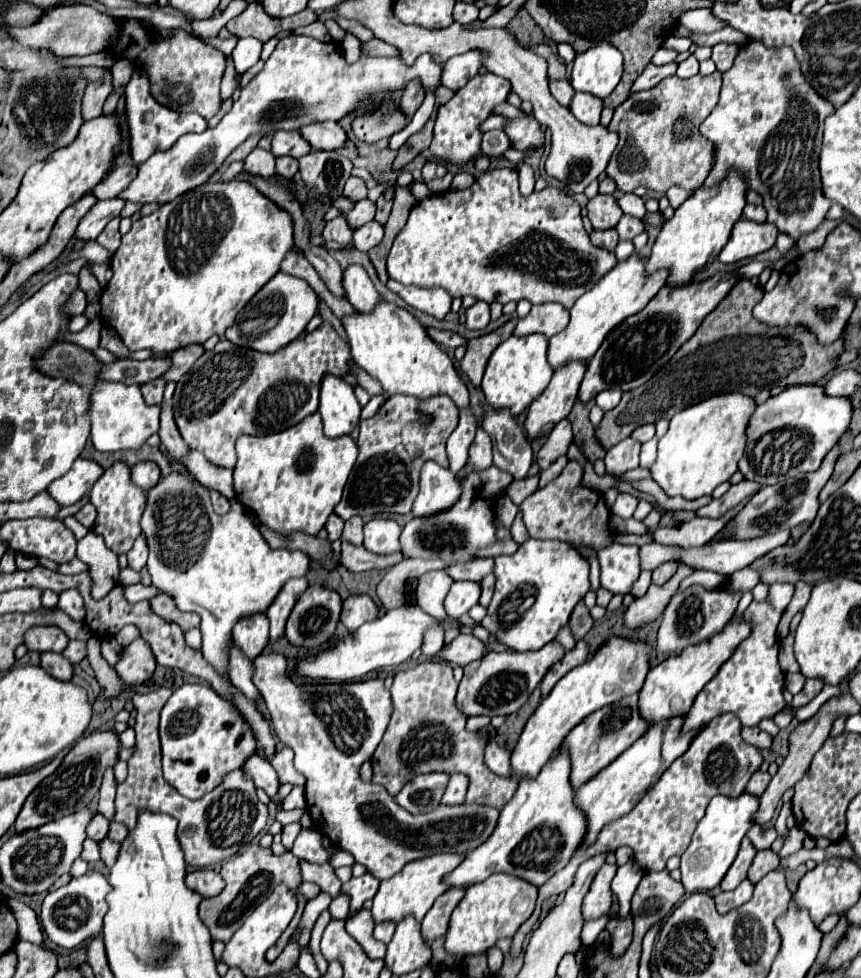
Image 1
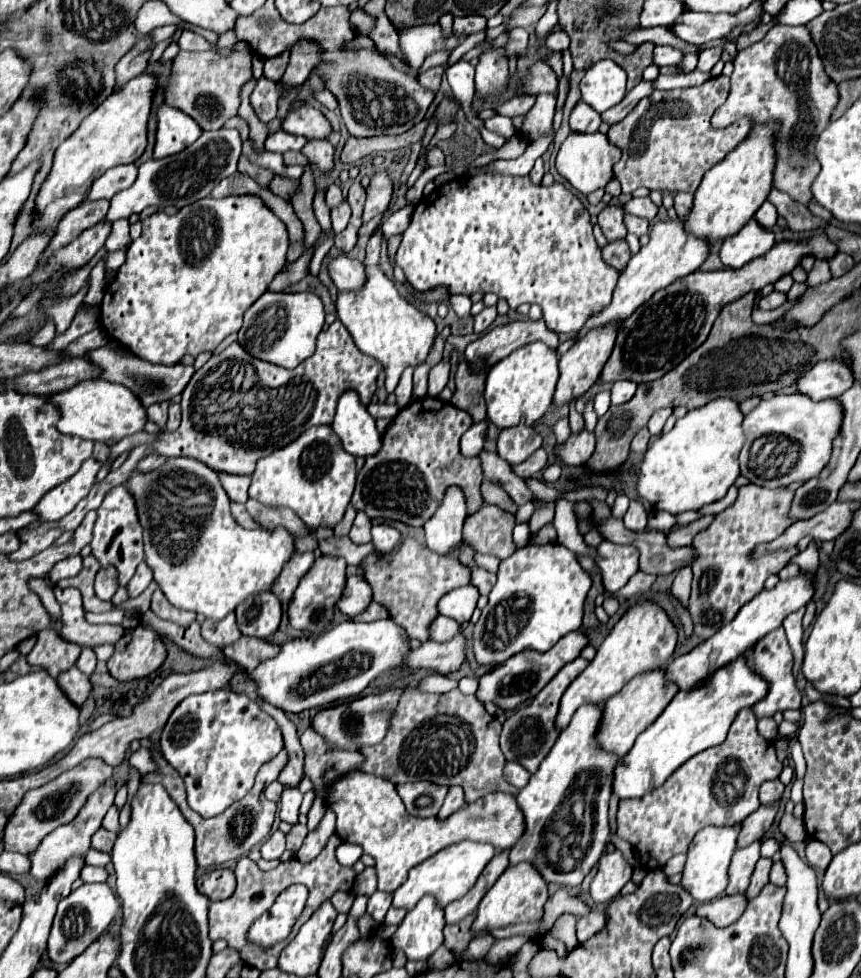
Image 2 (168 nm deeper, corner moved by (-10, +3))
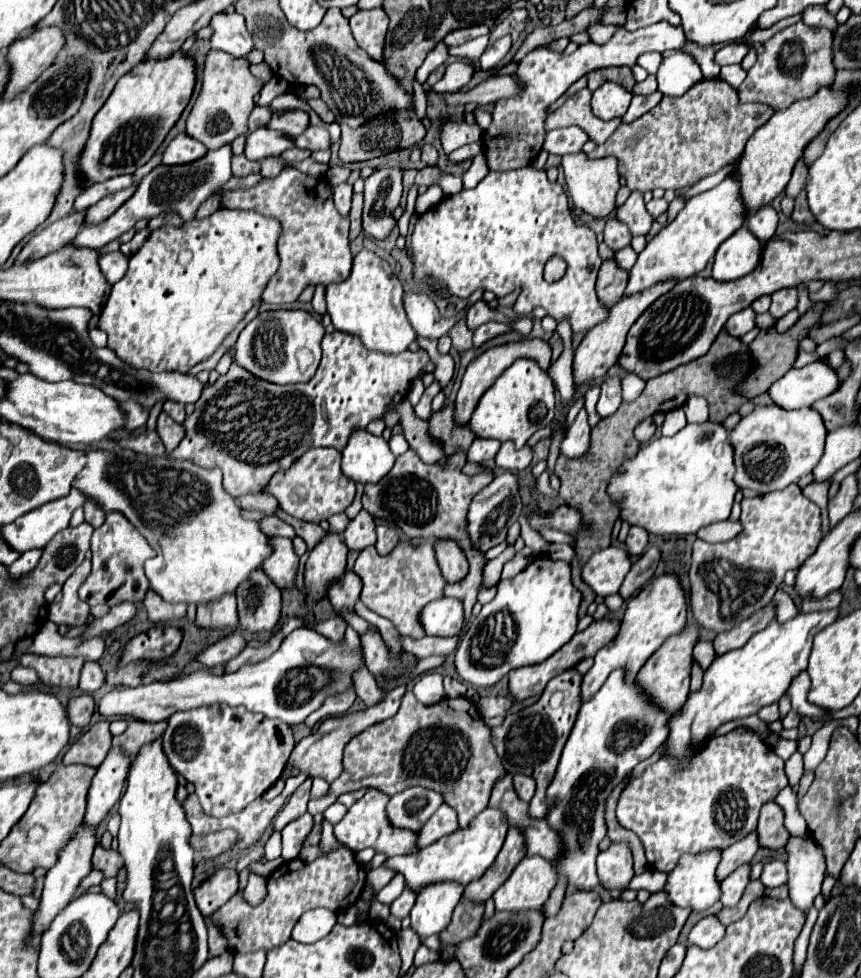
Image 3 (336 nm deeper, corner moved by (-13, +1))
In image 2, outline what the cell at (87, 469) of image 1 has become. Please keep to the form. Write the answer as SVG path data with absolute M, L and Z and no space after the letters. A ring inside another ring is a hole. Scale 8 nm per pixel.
M89 459L69 481L45 493L37 509L33 509L33 513L37 515L37 521L49 523L69 515L77 507L77 503L89 495L89 489L93 487L93 481L99 469L101 469L101 463L95 459Z

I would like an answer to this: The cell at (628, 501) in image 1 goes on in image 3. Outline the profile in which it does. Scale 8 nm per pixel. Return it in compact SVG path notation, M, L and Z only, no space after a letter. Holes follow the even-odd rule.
M632 525L628 531L628 537L626 537L628 553L630 555L642 555L646 549L646 543L648 543L648 531L644 531L638 525Z

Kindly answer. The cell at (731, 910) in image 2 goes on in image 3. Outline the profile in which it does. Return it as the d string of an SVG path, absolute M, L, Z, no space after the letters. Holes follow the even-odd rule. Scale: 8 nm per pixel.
M708 915L694 925L694 929L690 931L688 943L696 943L698 947L710 949L724 937L724 933L726 933L726 927L720 923L718 915Z

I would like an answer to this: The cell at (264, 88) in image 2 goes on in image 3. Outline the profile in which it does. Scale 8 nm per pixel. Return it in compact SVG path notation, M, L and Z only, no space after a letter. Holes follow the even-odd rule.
M256 105L256 107L252 109L252 113L250 113L248 131L252 133L252 131L256 131L258 127L266 127L268 121L270 121L270 117L272 117L272 109L270 109L270 105L266 105L266 107Z

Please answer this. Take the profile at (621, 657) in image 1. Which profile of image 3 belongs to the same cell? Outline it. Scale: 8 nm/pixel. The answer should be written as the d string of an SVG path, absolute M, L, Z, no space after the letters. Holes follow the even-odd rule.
M662 575L654 581L650 581L636 597L632 597L628 601L618 635L606 647L602 647L598 651L598 655L594 657L592 669L582 679L582 691L580 691L582 701L588 701L604 685L606 677L614 669L622 669L626 683L632 683L636 679L636 673L640 671L640 667L648 661L648 657L668 637L678 635L686 627L686 611L688 611L688 607L686 607L684 591L674 575Z

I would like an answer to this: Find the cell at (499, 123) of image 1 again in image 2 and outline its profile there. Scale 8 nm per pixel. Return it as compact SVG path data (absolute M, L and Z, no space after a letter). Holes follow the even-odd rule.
M457 61L455 65L447 67L445 77L447 77L455 97L459 99L467 120L476 128L484 125L484 120L479 119L474 109L471 109L471 99L473 99L475 93L475 67L467 61Z

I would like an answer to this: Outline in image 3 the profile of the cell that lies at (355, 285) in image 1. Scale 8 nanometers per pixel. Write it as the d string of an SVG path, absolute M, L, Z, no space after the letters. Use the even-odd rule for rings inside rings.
M288 165L276 179L262 179L250 189L228 191L222 199L222 207L252 209L264 217L276 217L282 225L282 235L278 239L278 255L282 263L264 289L264 303L292 303L306 285L330 285L348 279L352 271L348 219L338 215L326 179L304 175Z

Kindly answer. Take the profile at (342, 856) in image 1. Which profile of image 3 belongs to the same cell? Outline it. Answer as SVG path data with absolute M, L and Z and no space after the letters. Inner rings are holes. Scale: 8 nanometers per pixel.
M484 809L466 829L458 829L458 831L446 835L444 839L438 839L436 843L428 845L418 855L388 857L384 861L384 867L400 871L406 877L408 889L412 889L414 893L418 893L420 889L424 889L428 885L444 883L444 881L468 885L470 881L480 879L486 873L486 869L494 863L496 855L502 849L506 831L508 831L508 825L500 817L500 813L496 809Z

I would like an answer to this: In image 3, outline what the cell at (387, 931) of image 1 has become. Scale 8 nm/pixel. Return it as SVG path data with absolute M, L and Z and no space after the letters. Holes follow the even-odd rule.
M404 889L404 893L402 893L402 895L400 895L392 905L390 905L392 915L394 915L394 917L398 917L398 919L408 917L410 909L414 907L414 901L416 901L416 895L412 895L412 891Z

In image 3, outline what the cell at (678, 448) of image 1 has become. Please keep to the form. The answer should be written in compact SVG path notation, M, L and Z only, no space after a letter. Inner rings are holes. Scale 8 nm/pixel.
M704 421L704 423L688 423L672 437L658 437L650 439L646 445L640 447L630 463L624 463L620 475L612 477L608 493L614 501L622 503L620 517L626 519L630 525L640 525L650 533L656 535L690 535L696 533L700 527L728 519L734 495L738 485L734 483L734 451L728 441L730 429L722 423Z

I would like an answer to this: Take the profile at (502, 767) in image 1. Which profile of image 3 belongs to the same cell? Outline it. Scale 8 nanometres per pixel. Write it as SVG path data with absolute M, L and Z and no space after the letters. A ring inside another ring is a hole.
M514 775L514 789L522 801L530 801L536 791L536 783L532 777L526 775Z

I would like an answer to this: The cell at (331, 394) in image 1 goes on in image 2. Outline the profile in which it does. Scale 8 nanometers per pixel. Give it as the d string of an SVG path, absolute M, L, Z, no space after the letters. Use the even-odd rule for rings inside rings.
M345 391L341 395L333 431L341 439L343 449L357 459L373 457L373 453L381 449L381 433L375 427L375 419L367 413L353 391Z

